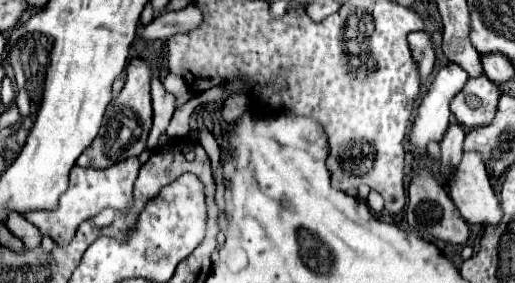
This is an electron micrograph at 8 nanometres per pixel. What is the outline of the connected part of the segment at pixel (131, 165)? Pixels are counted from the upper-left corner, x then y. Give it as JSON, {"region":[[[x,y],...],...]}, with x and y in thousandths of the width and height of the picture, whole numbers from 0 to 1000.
{"region":[[[250,555],[208,597],[161,597],[161,590],[146,583],[138,604],[134,668],[115,703],[115,739],[60,746],[49,767],[64,795],[72,795],[83,830],[95,830],[111,866],[122,873],[126,859],[134,859],[134,845],[142,845],[153,788],[161,788],[165,774],[177,774],[181,760],[196,753],[208,731],[235,746],[235,753],[243,753],[258,731],[258,647],[266,633],[270,590],[274,590],[274,576],[266,555]]]}

